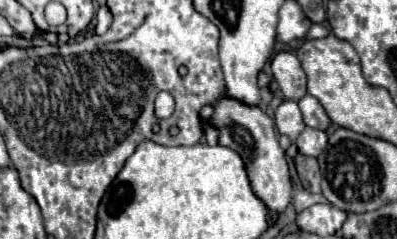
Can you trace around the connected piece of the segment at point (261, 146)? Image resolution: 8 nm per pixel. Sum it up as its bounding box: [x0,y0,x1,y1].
[209,96,291,214]

